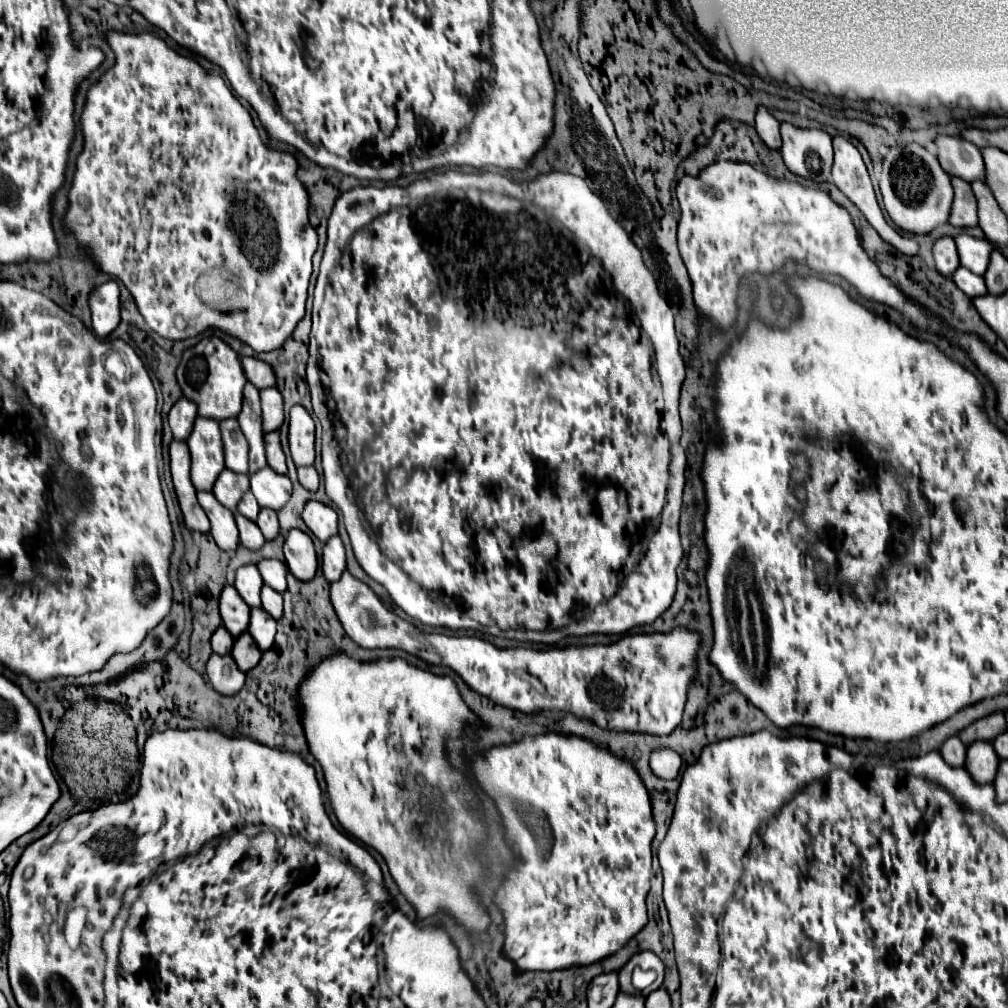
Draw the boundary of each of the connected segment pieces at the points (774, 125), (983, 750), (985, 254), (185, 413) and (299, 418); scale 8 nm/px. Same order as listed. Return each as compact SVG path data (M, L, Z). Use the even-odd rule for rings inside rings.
M764 105L758 107L758 115L756 115L756 131L760 133L762 141L772 147L772 149L780 149L782 145L782 137L780 137L780 121L772 115L772 111Z
M974 741L968 747L966 769L968 773L972 773L972 777L976 777L976 781L992 783L998 771L998 763L1000 763L1000 757L996 755L990 741Z
M958 235L956 245L960 253L960 263L968 267L972 273L984 275L988 269L988 261L994 245L988 239L976 239L970 235Z
M180 395L180 399L172 405L170 415L168 415L168 423L170 423L170 429L174 433L174 439L178 439L178 441L188 439L196 415L198 415L196 403L190 401L186 395Z
M296 405L290 411L290 451L296 465L312 465L314 463L314 419L310 413Z

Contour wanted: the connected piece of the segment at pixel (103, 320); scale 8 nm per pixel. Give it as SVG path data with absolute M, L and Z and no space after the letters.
M106 281L90 293L92 329L98 337L106 337L120 323L120 289L116 281Z

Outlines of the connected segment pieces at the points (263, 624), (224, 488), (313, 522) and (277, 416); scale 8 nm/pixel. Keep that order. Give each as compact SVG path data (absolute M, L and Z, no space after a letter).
M252 609L252 617L250 617L250 627L248 631L252 633L256 645L266 651L274 645L274 637L276 637L276 619L272 619L264 609Z
M224 469L216 483L214 483L214 495L220 503L224 503L228 509L236 511L236 505L240 501L240 497L250 489L250 477L244 473L236 473L230 469Z
M308 501L302 519L306 521L308 529L324 543L338 533L338 513L320 501Z
M268 387L260 391L262 399L262 419L264 431L276 431L284 421L284 399L276 387Z

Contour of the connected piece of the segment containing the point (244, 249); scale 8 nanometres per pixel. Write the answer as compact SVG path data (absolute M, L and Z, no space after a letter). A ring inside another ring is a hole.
M112 33L108 37L114 53L116 53L116 65L88 91L86 109L82 113L82 129L86 137L86 149L78 157L78 167L74 175L74 183L70 189L72 207L70 213L66 213L66 227L70 227L78 241L84 245L90 245L94 251L96 261L100 263L102 271L118 277L124 281L124 285L130 289L140 313L144 315L150 329L160 333L168 339L188 339L198 333L202 333L208 327L222 329L230 333L232 337L248 343L254 351L272 351L278 349L294 331L298 321L304 317L306 307L306 293L308 283L312 275L312 255L318 245L318 235L308 223L308 197L304 185L296 179L296 159L290 153L280 153L270 149L262 143L258 129L254 127L254 121L250 113L240 105L240 101L232 95L232 91L226 87L224 79L220 75L206 73L196 61L186 59L178 53L174 53L160 37L154 37L150 33L144 35L128 35L128 33ZM224 265L224 269L232 269L238 277L244 277L244 285L248 285L248 295L260 295L260 309L242 309L242 311L228 311L220 313L218 309L208 307L200 297L196 297L196 277L204 273L204 269L214 269Z

